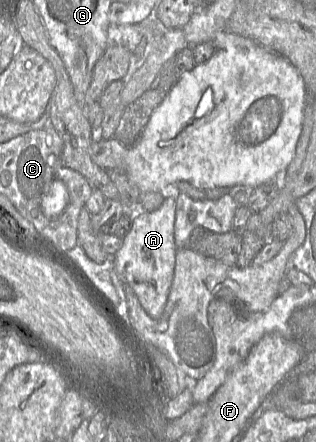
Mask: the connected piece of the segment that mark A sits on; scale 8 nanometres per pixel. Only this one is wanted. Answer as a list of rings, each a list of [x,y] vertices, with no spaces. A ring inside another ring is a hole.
[[[166,194],[161,207],[152,212],[137,211],[131,228],[122,239],[122,246],[113,256],[113,269],[120,280],[135,292],[141,306],[152,318],[162,315],[175,269],[177,247],[174,242],[176,199]]]

